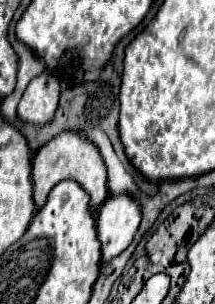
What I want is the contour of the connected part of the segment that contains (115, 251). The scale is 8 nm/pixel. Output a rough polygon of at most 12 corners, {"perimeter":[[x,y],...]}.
{"perimeter":[[130,194],[106,198],[98,212],[104,262],[132,242],[142,208]]}

